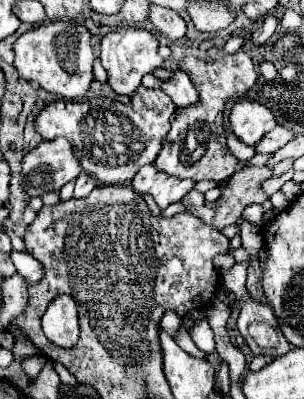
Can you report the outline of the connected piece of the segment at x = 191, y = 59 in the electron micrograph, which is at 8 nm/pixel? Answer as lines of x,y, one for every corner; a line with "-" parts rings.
245,52
221,56
211,62
203,62
199,56
183,56
181,68
193,78
193,84
199,90
199,102
195,102
195,106
179,108
173,114
171,130
163,138
159,158
155,158
153,166
177,178
191,178
195,182
207,178
221,182
229,178
237,166
237,160
231,154
227,156
223,110
227,100
243,96
255,84
257,70

